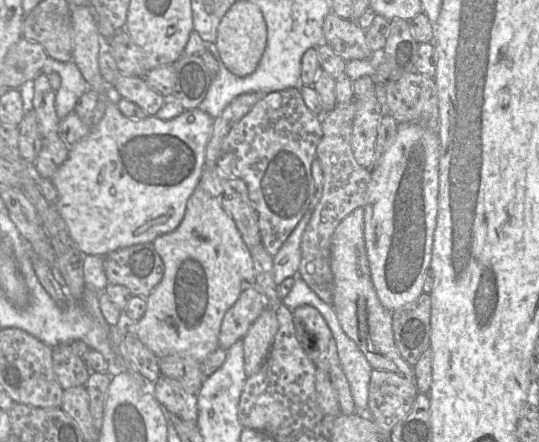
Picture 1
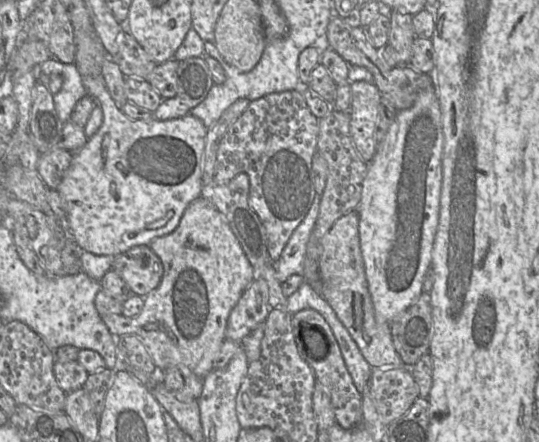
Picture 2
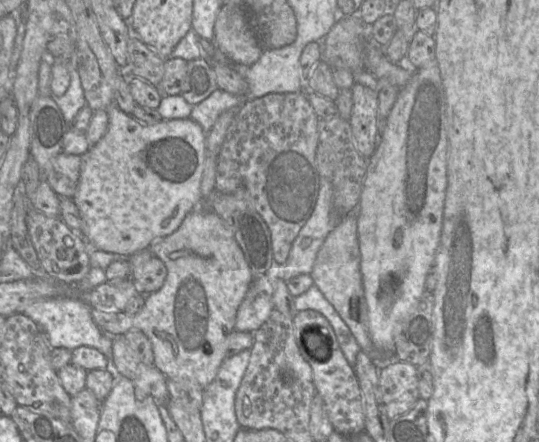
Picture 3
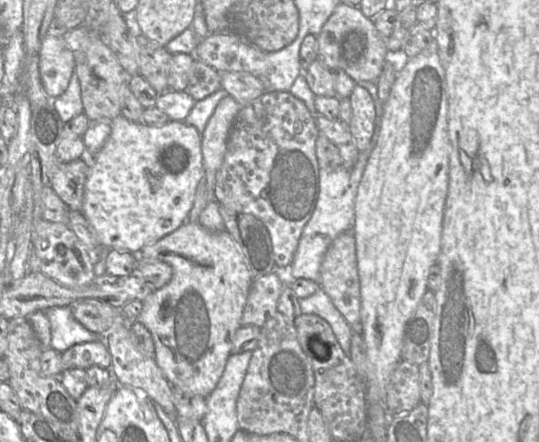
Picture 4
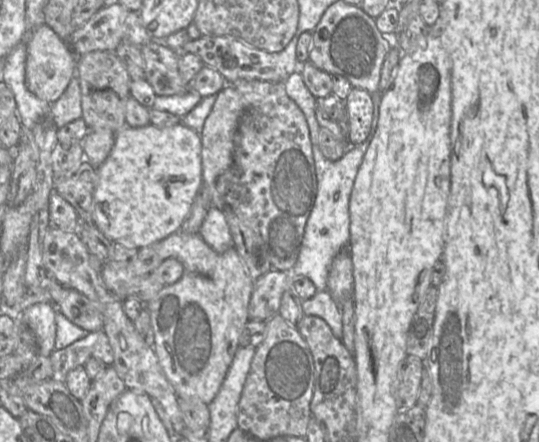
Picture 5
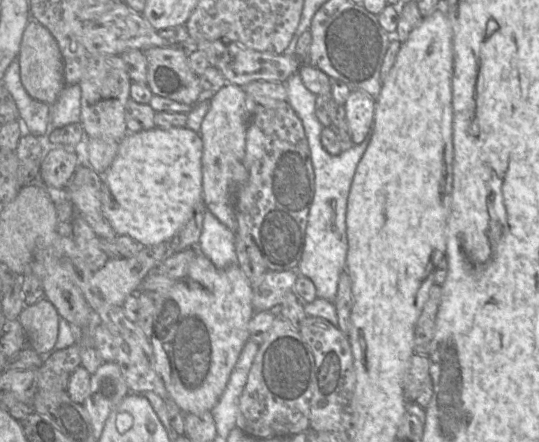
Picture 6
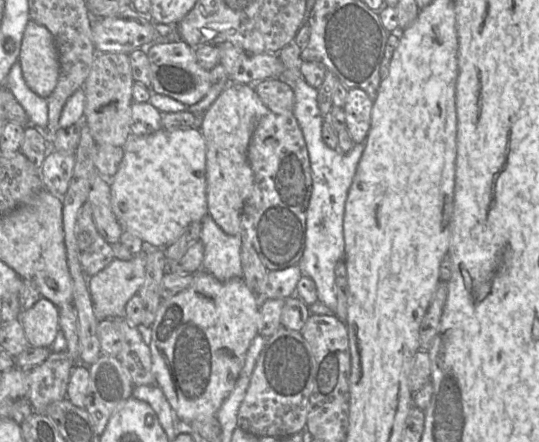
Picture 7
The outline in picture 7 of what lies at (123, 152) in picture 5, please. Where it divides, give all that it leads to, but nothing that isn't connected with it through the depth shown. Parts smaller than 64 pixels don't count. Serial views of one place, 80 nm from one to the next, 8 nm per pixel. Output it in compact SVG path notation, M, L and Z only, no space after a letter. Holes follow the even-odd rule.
M197 127L175 130L166 130L162 128L149 135L131 136L124 145L123 150L124 156L118 171L110 179L112 210L123 227L123 232L128 231L140 238L145 243L146 247L166 248L171 243L175 242L191 223L202 222L203 218L208 214L206 195L206 144L204 137Z

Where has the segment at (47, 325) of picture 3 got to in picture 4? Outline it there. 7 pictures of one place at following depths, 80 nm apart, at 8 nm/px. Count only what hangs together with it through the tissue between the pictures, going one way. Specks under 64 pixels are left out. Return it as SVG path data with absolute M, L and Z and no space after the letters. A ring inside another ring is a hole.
M70 306L52 307L45 310L45 313L51 324L50 348L61 353L76 344L93 342L102 338L78 322Z

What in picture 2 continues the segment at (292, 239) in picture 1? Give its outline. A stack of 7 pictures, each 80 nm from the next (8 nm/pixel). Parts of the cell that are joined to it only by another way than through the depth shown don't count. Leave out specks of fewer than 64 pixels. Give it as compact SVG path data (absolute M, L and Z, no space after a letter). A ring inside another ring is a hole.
M315 194L304 220L294 230L280 258L273 262L276 278L282 284L294 274L303 274L306 245L316 223L322 194Z

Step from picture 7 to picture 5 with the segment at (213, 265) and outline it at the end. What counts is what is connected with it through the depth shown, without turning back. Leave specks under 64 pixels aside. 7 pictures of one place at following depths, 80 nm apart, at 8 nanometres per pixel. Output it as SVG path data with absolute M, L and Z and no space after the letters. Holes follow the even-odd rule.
M211 206L199 230L202 239L217 253L234 246L234 241L223 211Z

